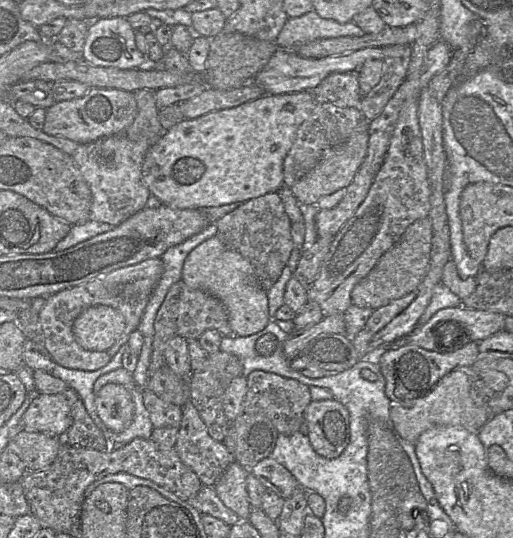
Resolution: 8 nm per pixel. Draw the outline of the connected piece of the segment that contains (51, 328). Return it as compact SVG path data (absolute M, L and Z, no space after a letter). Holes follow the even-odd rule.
M151 258L138 264L116 269L100 275L84 284L59 291L46 297L39 313L44 346L56 364L69 369L95 371L107 365L119 349L128 343L130 334L137 329L152 292L162 273L161 258ZM95 305L107 305L119 310L124 316L126 327L120 338L107 351L89 351L75 340L72 326L76 318L86 309Z

